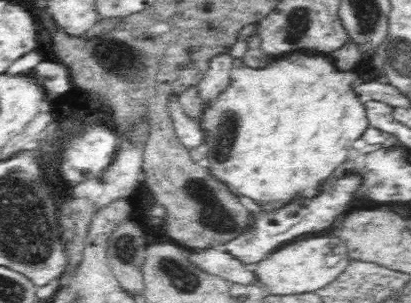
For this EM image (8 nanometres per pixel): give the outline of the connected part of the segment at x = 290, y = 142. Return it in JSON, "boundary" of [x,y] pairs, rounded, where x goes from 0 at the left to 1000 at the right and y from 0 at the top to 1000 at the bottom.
{"boundary":[[[608,76],[579,102],[569,135],[574,149],[569,149],[569,155],[557,155],[564,158],[564,168],[552,168],[569,195],[562,228],[560,281],[550,290],[543,314],[528,327],[526,340],[511,343],[491,360],[494,380],[489,386],[487,416],[499,439],[494,492],[499,518],[494,541],[501,551],[501,568],[516,584],[516,597],[526,597],[533,611],[540,611],[540,617],[550,617],[550,630],[557,644],[569,644],[574,653],[603,650],[603,657],[613,657],[618,670],[628,670],[633,683],[662,677],[662,670],[691,683],[691,677],[720,670],[720,663],[730,663],[730,657],[764,657],[764,650],[774,650],[788,591],[798,591],[798,584],[813,571],[813,558],[822,558],[822,551],[842,531],[842,512],[847,512],[847,498],[856,488],[856,472],[878,452],[878,439],[895,422],[898,413],[891,393],[891,363],[886,363],[883,333],[871,327],[871,317],[856,300],[854,284],[861,261],[866,261],[861,274],[873,271],[873,238],[869,238],[866,248],[861,248],[861,238],[822,241],[808,201],[788,201],[788,188],[749,188],[749,221],[745,221],[745,201],[740,201],[740,195],[730,195],[730,201],[710,201],[710,195],[701,195],[701,201],[676,201],[676,195],[672,195],[672,201],[667,201],[667,195],[662,195],[650,221],[637,224],[611,224],[599,218],[584,195],[594,188],[594,175],[599,175],[599,165],[606,158],[608,122],[628,119],[628,89],[623,76]]]}

